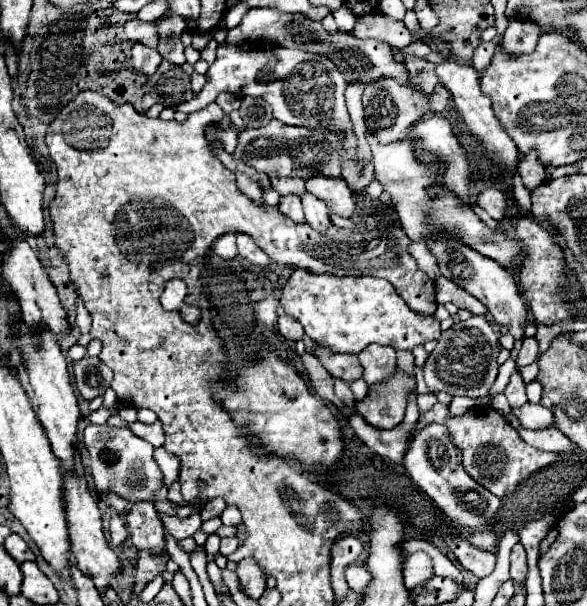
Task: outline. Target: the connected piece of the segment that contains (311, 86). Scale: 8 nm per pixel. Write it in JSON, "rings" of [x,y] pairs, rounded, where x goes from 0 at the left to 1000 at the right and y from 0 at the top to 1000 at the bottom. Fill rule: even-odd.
{"rings":[[[450,68],[433,73],[395,74],[378,71],[371,78],[371,94],[358,107],[358,134],[351,134],[341,157],[296,177],[300,183],[327,186],[354,170],[361,170],[371,153],[385,150],[395,157],[433,157],[446,160],[453,170],[463,173],[467,196],[484,206],[504,206],[521,213],[552,213],[562,219],[576,219],[586,229],[586,266],[583,269],[583,295],[596,309],[596,315],[620,318],[624,309],[637,299],[634,266],[624,272],[606,269],[610,262],[610,236],[600,213],[596,190],[586,173],[586,147],[589,130],[576,117],[576,111],[552,91],[487,81],[487,78],[460,74]]]}

